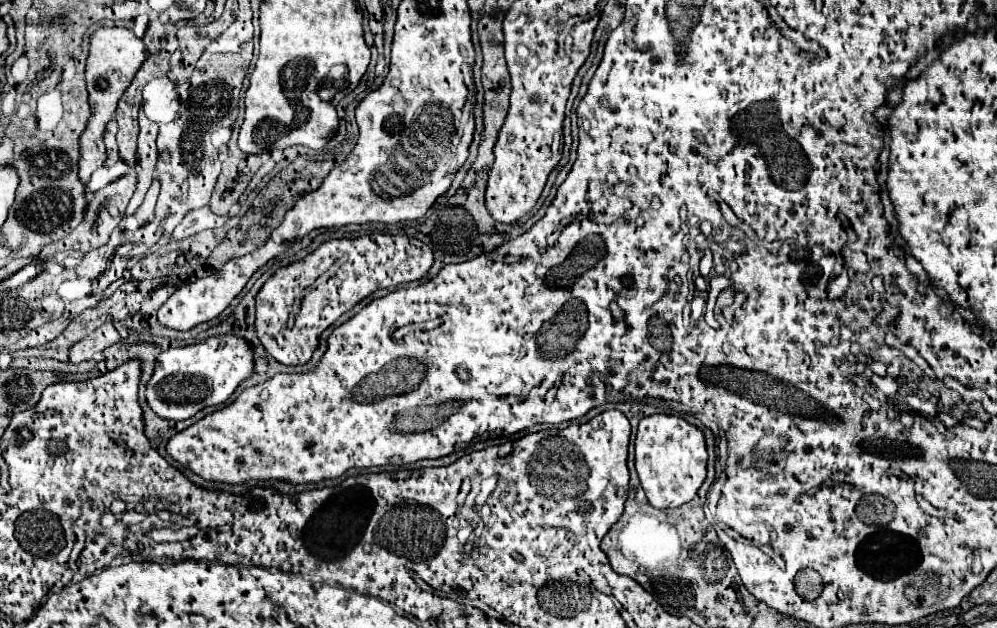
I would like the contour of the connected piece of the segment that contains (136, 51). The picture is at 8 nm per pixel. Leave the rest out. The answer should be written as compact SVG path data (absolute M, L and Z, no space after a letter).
M100 27L94 31L92 41L90 41L90 55L86 61L86 83L88 83L88 93L90 93L90 109L92 117L88 121L86 131L80 137L80 171L78 177L82 183L90 179L90 175L104 165L106 161L106 147L102 141L106 123L112 119L120 97L124 91L130 87L132 77L148 57L148 49L142 39L138 39L130 29L124 27Z

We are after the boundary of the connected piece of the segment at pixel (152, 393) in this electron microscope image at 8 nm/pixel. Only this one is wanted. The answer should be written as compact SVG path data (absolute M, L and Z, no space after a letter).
M212 335L182 349L168 349L158 355L154 375L146 385L146 399L152 411L170 421L184 421L206 407L222 405L240 383L254 373L254 347L240 335Z

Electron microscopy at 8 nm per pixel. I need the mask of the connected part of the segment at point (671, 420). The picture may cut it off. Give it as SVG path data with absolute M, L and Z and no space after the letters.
M656 413L640 421L636 433L636 471L652 507L668 509L692 501L706 479L706 465L708 451L700 427L666 413Z

